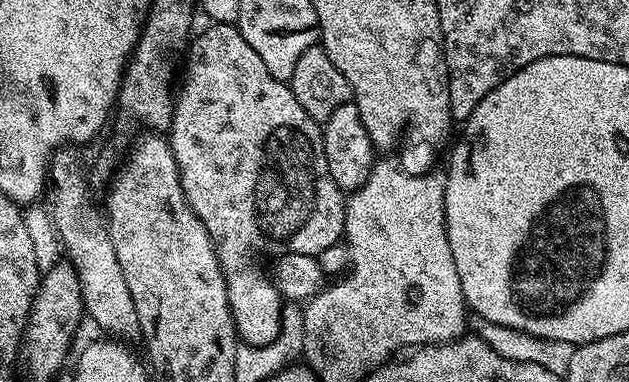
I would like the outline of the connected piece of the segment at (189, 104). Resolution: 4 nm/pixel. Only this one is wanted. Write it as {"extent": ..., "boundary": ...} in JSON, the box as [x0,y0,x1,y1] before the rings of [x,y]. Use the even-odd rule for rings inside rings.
{"extent":[168,23,324,346],"boundary":[[[210,23],[206,30],[199,35],[195,36],[193,40],[189,42],[188,50],[190,54],[186,57],[186,78],[182,81],[182,90],[180,88],[176,93],[176,100],[174,102],[174,113],[171,115],[171,123],[168,128],[168,140],[170,142],[170,150],[172,155],[176,159],[176,167],[178,168],[178,174],[180,175],[180,183],[182,184],[182,190],[186,196],[186,202],[192,207],[194,214],[199,217],[204,223],[204,227],[208,231],[208,235],[212,239],[214,244],[214,250],[218,256],[218,262],[222,268],[222,274],[226,280],[226,290],[228,291],[228,303],[230,304],[230,314],[234,320],[234,332],[245,344],[255,346],[273,345],[278,341],[278,332],[282,329],[282,305],[284,306],[284,298],[279,293],[278,288],[275,287],[271,274],[262,270],[262,223],[254,221],[254,215],[248,215],[248,207],[246,207],[246,215],[242,215],[242,205],[240,205],[240,153],[248,153],[248,149],[252,149],[252,139],[256,135],[256,131],[262,131],[262,139],[278,125],[282,123],[312,123],[312,139],[316,139],[316,153],[324,151],[324,143],[322,142],[322,129],[319,122],[313,121],[308,115],[308,111],[304,111],[304,107],[300,107],[300,103],[296,103],[296,95],[292,95],[289,84],[281,81],[280,79],[272,79],[271,73],[268,72],[268,67],[264,67],[264,63],[260,59],[260,55],[256,55],[256,51],[252,51],[252,47],[248,47],[248,39],[244,39],[244,35],[240,35],[237,24],[219,24]],[[236,90],[242,93],[240,99],[239,113],[232,108],[232,101],[230,99],[232,91]]]}

